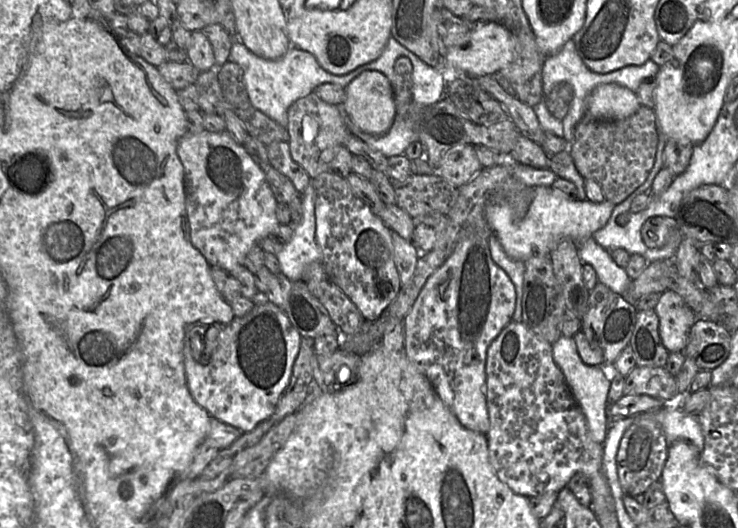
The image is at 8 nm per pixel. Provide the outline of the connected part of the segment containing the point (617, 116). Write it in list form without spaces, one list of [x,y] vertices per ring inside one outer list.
[[[600,84],[587,98],[586,116],[601,121],[617,121],[634,114],[641,106],[635,92],[615,84]]]

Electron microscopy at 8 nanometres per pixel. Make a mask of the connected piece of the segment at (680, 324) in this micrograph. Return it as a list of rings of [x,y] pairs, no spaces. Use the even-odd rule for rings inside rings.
[[[672,290],[664,291],[654,311],[659,317],[659,332],[663,345],[672,352],[684,352],[690,330],[699,318],[683,298]]]

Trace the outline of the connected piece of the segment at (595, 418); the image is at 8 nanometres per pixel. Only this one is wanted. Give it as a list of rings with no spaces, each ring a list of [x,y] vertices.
[[[562,336],[553,344],[552,352],[555,364],[562,372],[568,388],[584,413],[592,439],[604,444],[608,431],[607,407],[611,375],[603,366],[585,364],[579,356],[573,337]]]

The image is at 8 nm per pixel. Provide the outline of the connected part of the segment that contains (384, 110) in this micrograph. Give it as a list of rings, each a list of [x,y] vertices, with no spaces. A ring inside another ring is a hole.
[[[363,71],[346,87],[344,106],[362,131],[383,135],[391,128],[396,115],[394,89],[382,72]]]

